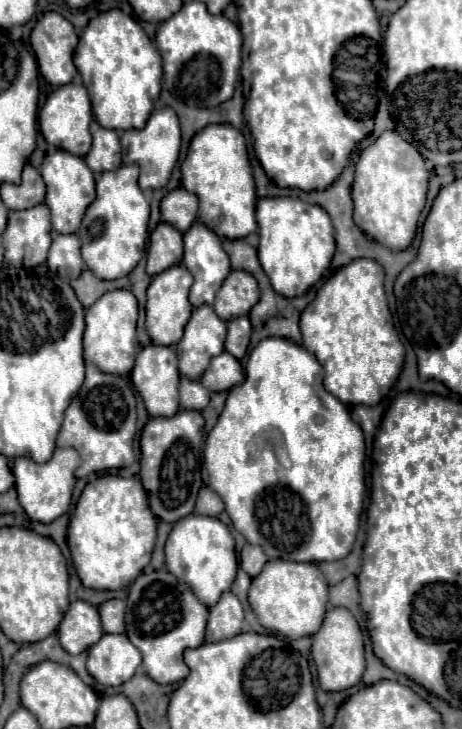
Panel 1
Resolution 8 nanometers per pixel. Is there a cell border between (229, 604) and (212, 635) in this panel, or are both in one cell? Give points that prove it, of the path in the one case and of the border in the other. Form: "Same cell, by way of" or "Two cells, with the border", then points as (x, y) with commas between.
Same cell, by way of (214, 617)

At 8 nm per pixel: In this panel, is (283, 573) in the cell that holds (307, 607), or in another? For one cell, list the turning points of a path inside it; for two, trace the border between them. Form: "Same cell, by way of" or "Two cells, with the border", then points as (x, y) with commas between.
Same cell, by way of (299, 614), (292, 596)

